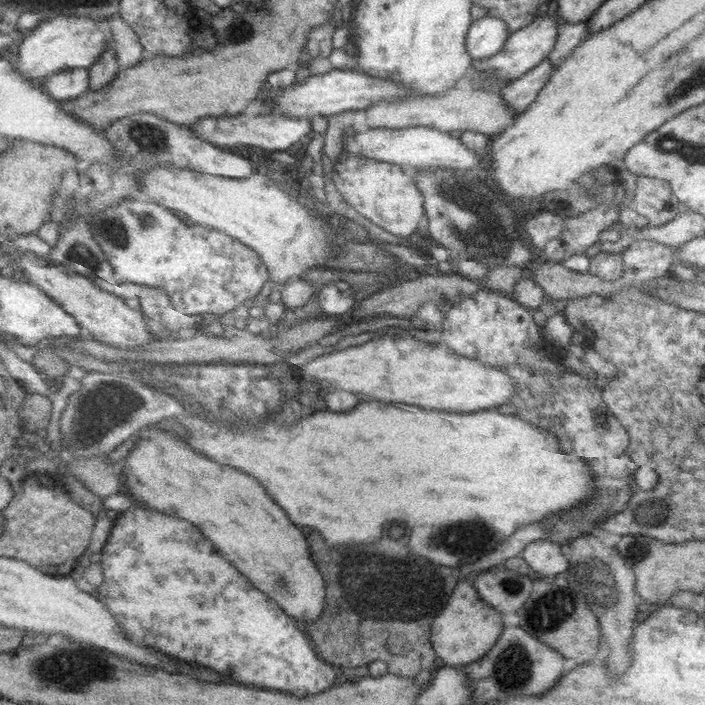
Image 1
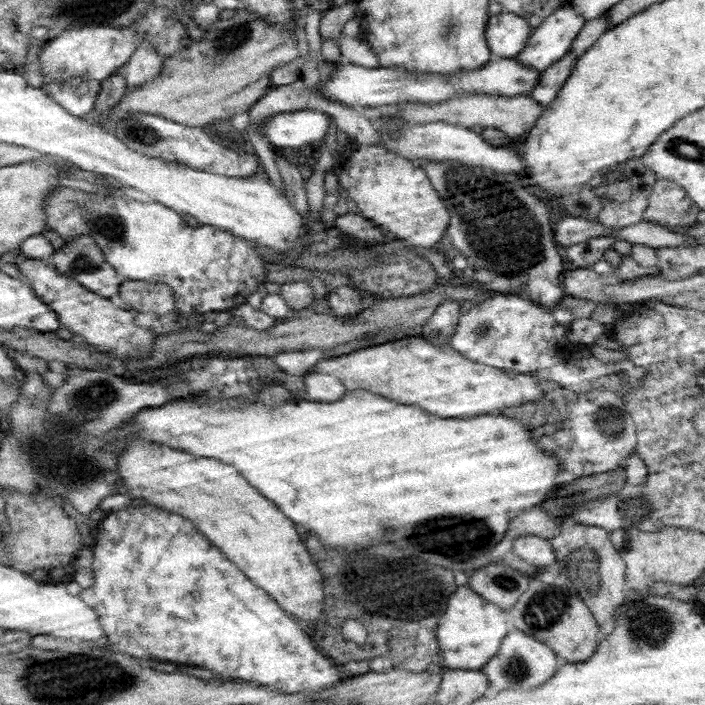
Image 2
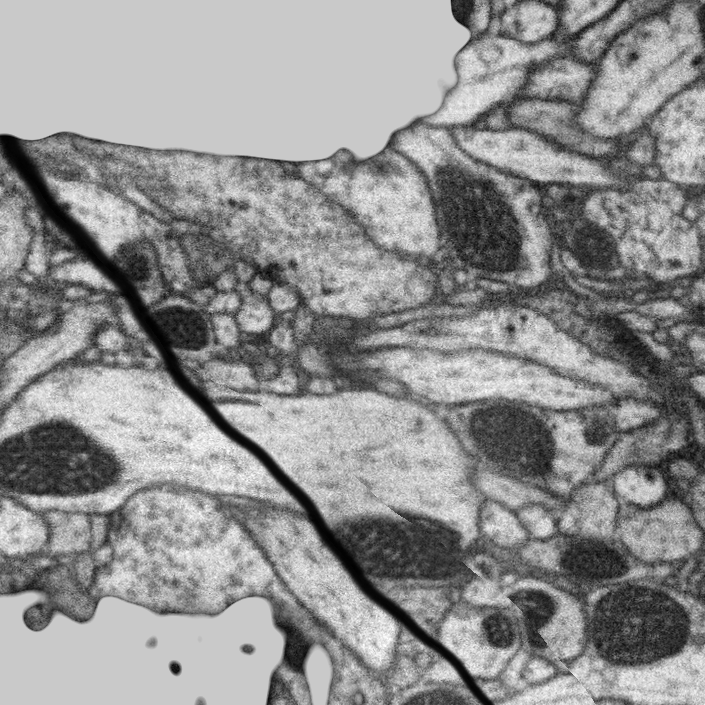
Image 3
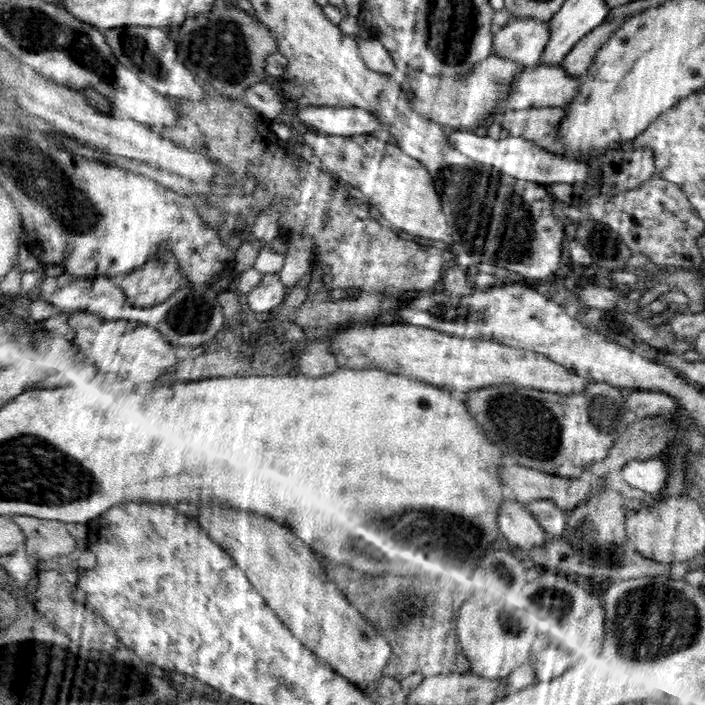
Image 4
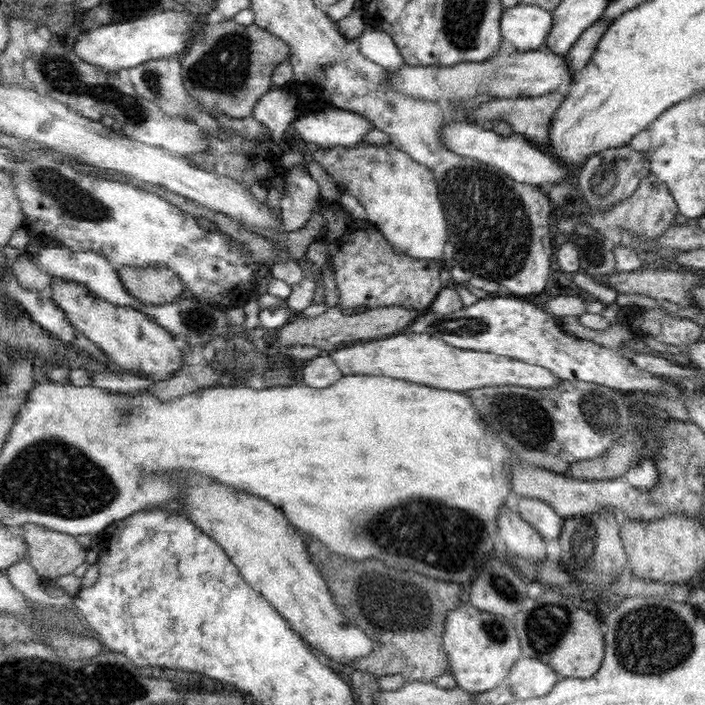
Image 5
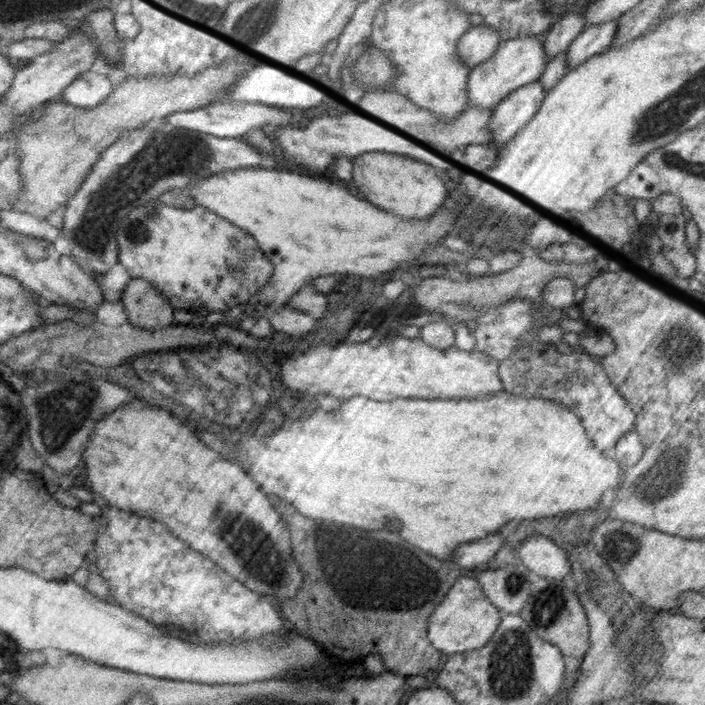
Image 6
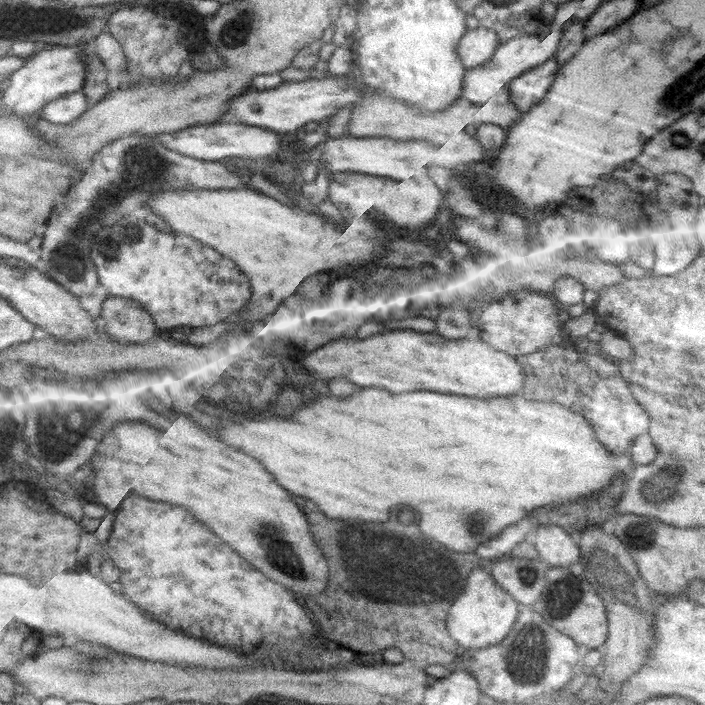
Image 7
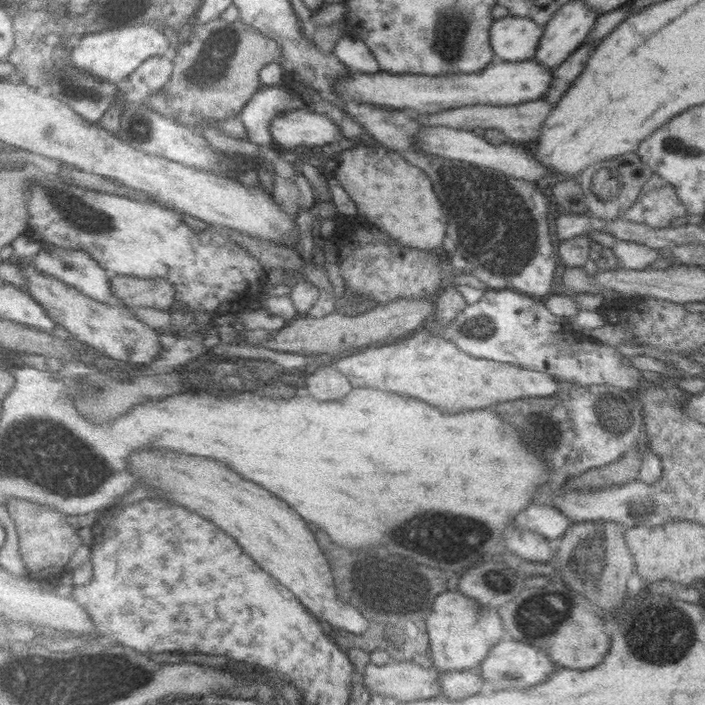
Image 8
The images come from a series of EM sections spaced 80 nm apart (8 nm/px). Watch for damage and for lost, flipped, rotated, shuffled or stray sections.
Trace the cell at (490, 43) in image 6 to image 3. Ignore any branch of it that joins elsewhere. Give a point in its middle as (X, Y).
(532, 21)

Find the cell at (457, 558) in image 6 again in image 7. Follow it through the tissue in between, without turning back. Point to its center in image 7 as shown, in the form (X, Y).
(495, 548)

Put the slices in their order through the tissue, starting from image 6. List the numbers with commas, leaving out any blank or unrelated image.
6, 7, 1, 2, 8, 5, 4, 3

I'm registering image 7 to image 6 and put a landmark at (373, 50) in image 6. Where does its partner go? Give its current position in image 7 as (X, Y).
(361, 52)

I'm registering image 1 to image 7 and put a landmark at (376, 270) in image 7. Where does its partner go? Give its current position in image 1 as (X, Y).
(363, 274)

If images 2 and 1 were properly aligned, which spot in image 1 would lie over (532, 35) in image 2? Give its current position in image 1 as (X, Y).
(518, 37)

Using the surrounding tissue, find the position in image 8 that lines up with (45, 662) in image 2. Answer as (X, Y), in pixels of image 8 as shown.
(44, 663)

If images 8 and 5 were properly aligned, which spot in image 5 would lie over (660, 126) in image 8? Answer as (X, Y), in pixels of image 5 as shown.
(654, 121)

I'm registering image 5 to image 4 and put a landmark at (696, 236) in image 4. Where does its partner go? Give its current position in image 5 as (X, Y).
(680, 239)

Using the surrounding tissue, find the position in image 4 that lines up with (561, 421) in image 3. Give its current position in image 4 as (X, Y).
(567, 408)

